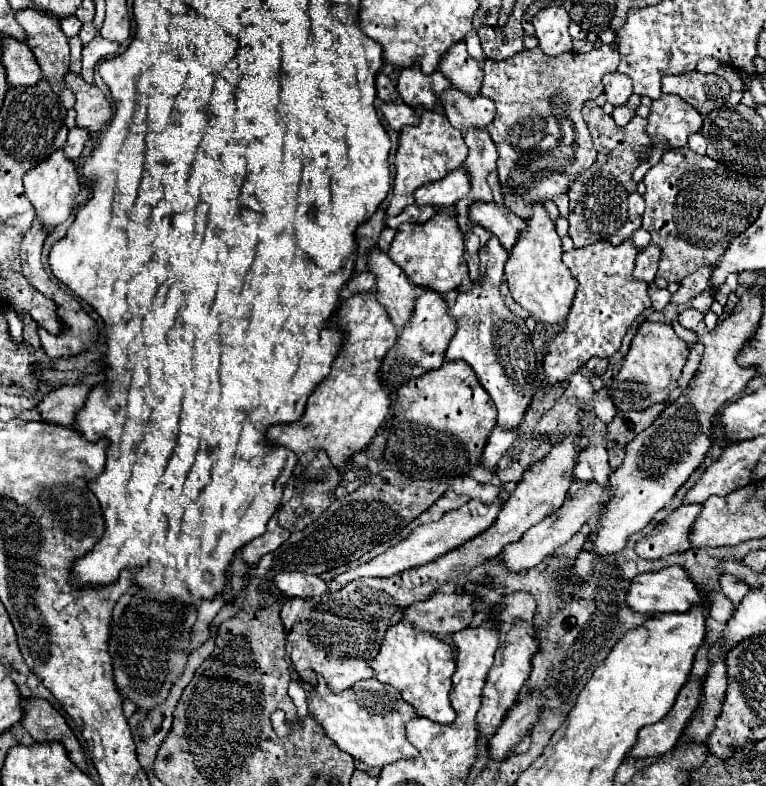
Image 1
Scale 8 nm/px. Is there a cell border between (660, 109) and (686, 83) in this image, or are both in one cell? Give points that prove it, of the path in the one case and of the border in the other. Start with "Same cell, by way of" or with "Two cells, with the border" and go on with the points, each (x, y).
Two cells, with the border (662, 93), (677, 95), (683, 98), (685, 102), (691, 104), (704, 117)

